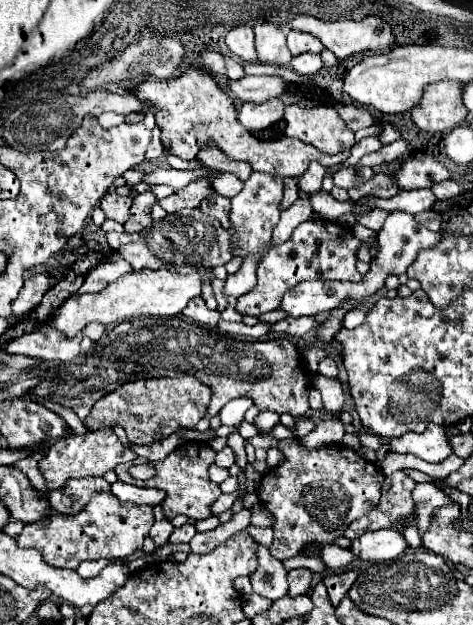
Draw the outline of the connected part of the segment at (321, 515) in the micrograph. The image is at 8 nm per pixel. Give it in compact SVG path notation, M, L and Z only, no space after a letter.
M296 438L280 440L278 450L282 452L282 462L276 468L270 468L256 490L260 504L274 516L274 542L270 546L270 554L278 560L288 560L292 556L298 556L306 546L310 544L334 544L336 538L340 538L350 522L356 518L368 514L380 500L380 488L384 474L380 468L372 462L368 462L358 452L334 444L334 446L322 446L322 448L306 448Z

